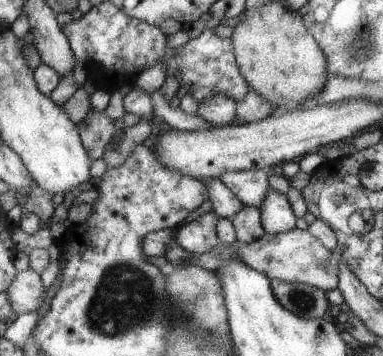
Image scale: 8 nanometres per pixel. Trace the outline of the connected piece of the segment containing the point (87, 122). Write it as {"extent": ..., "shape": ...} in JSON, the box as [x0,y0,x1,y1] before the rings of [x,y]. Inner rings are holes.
{"extent":[76,105,115,159],"shape":[[[91,105],[87,116],[76,124],[83,147],[87,150],[89,159],[102,158],[107,145],[114,136],[115,121]]]}

